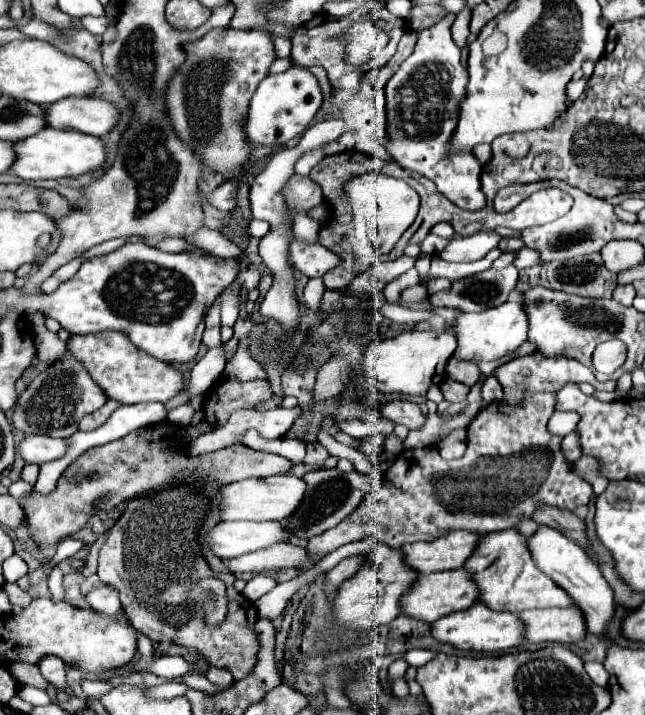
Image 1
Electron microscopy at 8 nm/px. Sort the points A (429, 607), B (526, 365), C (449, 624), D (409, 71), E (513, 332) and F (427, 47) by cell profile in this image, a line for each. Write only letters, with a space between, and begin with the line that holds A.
A
B
C
D F
E

